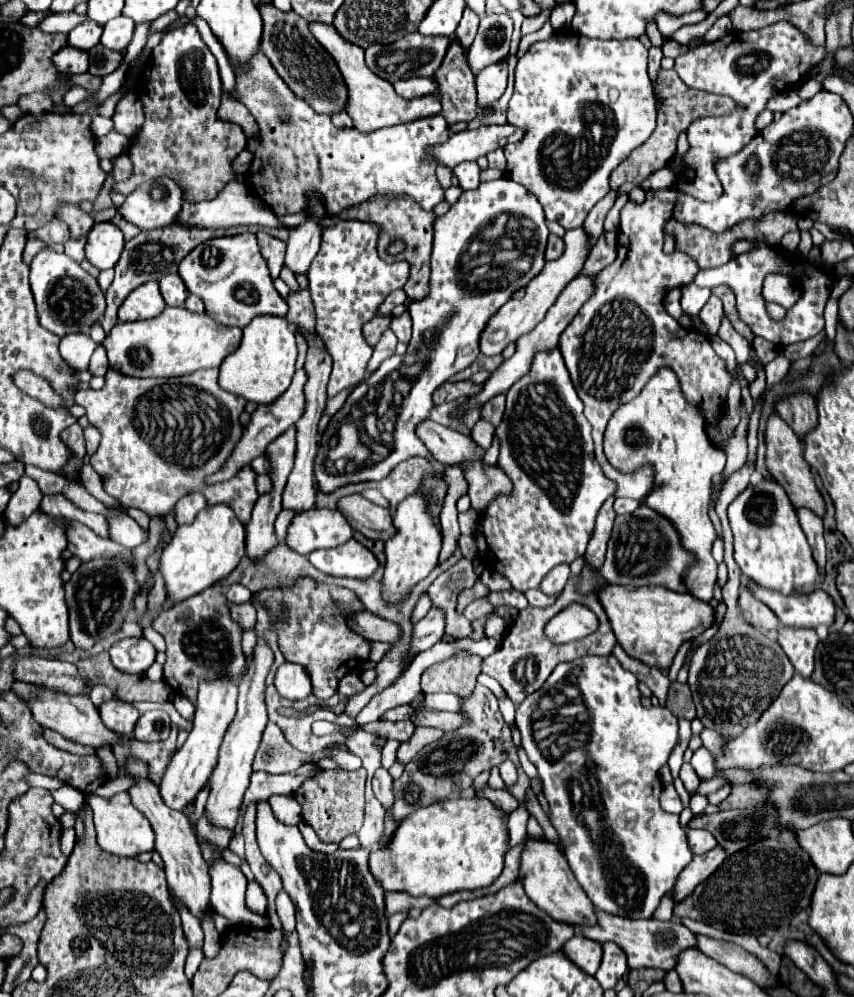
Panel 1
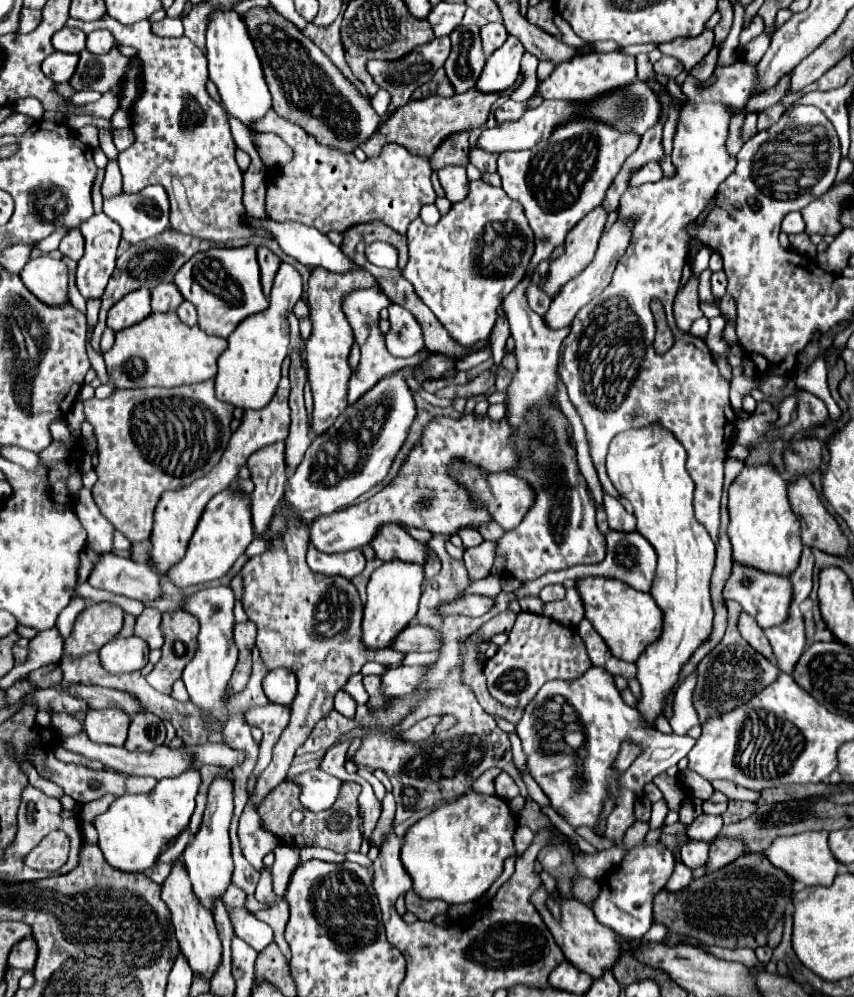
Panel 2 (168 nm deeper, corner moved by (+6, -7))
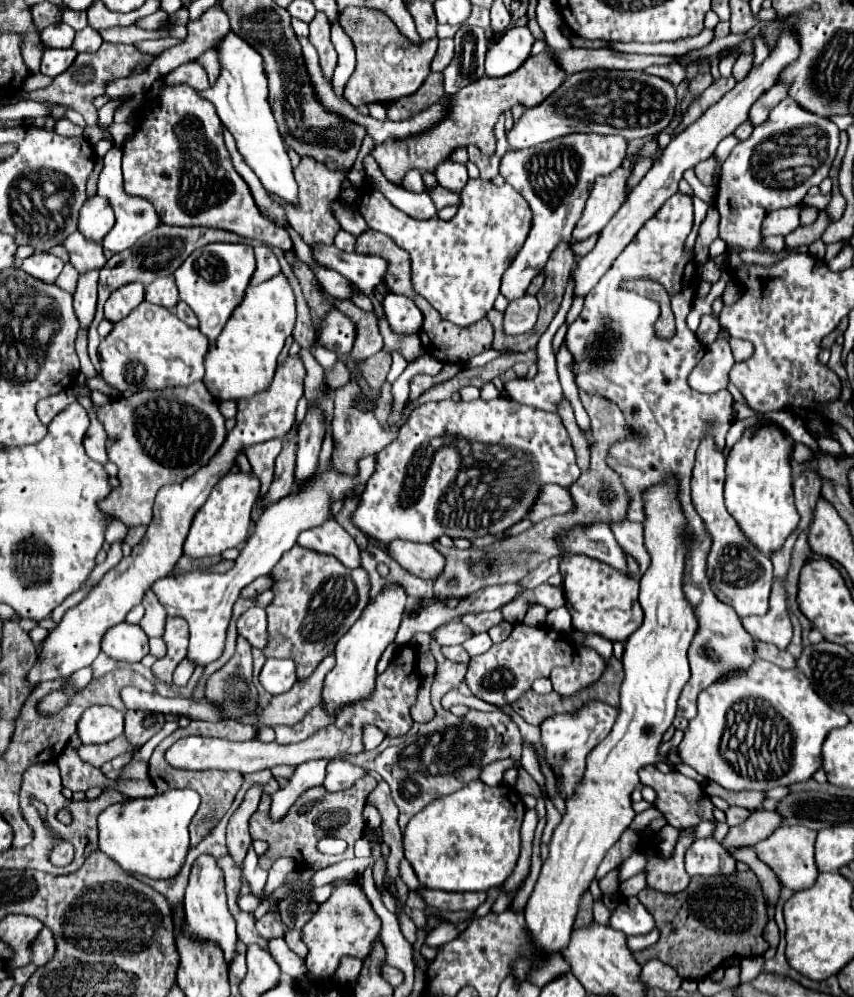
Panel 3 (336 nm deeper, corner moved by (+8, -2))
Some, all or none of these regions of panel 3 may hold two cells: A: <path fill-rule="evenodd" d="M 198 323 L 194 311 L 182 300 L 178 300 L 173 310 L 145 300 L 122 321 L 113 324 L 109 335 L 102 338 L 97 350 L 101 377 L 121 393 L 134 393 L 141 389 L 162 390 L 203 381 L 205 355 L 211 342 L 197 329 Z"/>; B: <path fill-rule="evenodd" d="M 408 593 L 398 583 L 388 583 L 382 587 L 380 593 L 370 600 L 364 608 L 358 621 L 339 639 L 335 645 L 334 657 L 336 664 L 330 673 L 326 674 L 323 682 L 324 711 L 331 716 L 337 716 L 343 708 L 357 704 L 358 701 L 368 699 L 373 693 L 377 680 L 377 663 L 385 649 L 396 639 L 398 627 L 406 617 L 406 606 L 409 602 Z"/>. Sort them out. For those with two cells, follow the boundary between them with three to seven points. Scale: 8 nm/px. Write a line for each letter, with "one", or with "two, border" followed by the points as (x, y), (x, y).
A: two, border (173, 309), (176, 316), (196, 328)
B: one

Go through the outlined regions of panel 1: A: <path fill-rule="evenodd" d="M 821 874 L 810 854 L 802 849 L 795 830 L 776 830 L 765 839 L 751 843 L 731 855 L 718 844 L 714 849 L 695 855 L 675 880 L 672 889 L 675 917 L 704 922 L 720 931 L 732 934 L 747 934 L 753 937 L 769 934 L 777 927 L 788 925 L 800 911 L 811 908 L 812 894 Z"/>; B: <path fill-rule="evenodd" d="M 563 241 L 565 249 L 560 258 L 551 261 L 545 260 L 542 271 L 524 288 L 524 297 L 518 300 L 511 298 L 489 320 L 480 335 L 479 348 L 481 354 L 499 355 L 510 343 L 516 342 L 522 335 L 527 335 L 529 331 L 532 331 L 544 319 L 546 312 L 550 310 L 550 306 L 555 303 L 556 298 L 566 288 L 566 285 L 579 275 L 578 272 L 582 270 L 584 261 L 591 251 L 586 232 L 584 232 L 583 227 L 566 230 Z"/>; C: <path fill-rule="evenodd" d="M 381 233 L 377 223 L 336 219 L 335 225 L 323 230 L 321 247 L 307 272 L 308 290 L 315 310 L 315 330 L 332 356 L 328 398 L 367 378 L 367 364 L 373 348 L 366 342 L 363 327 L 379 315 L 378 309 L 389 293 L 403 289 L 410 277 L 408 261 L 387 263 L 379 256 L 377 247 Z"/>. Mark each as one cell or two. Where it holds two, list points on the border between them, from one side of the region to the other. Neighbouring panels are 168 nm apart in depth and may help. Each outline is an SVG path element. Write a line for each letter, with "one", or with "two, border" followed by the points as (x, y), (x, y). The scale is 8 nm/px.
A: two, border (728, 855), (721, 865), (688, 897), (675, 903)
B: one
C: one

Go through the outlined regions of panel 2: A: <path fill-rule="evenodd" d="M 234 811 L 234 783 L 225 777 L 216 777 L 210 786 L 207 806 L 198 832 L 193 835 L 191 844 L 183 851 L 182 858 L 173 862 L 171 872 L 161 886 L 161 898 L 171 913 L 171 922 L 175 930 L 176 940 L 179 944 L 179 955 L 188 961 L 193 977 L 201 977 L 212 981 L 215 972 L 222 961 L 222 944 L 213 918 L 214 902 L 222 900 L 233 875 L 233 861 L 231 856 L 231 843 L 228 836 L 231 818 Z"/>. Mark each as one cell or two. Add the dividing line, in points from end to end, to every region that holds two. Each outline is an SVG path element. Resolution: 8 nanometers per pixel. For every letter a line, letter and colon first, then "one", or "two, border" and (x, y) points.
A: two, border (181, 858), (188, 881), (191, 884), (192, 894), (212, 913)

